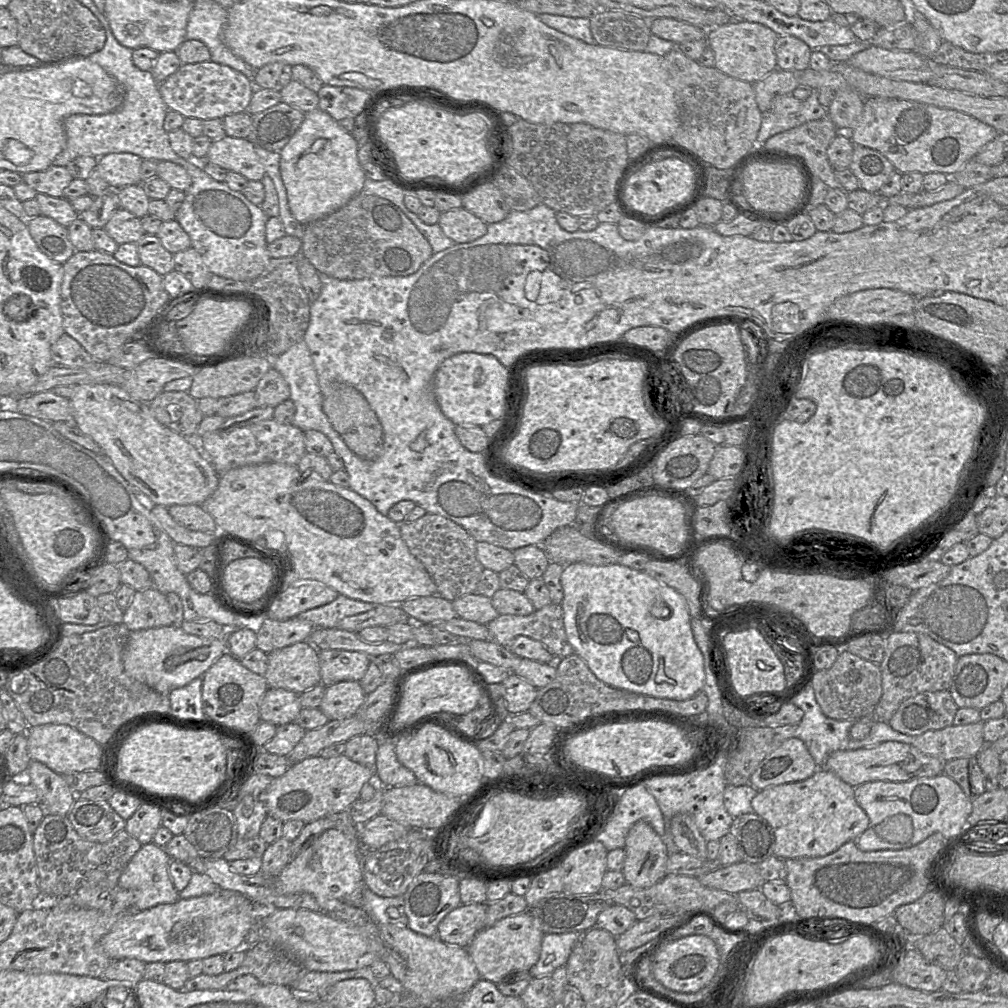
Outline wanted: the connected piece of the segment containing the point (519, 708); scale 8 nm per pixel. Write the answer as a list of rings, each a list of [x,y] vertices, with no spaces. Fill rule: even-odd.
[[[509,673],[502,682],[509,715],[527,712],[537,696],[537,688],[529,681]]]

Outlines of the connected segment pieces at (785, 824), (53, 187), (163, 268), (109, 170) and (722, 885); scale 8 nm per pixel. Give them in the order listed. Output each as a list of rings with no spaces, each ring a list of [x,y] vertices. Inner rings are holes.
[[[823,768],[804,781],[758,791],[751,806],[773,829],[774,856],[783,860],[831,854],[846,842],[857,839],[870,824],[868,815],[855,800],[854,787]]]
[[[51,165],[44,171],[28,172],[22,175],[23,181],[37,193],[53,197],[63,197],[64,189],[74,179],[66,166]]]
[[[146,233],[136,244],[141,264],[162,276],[174,269],[173,254],[163,247],[157,235]]]
[[[110,153],[98,159],[97,169],[111,189],[141,184],[140,168],[143,159],[132,153]]]
[[[741,861],[697,877],[702,885],[737,895],[742,891],[760,889],[766,881],[758,872],[758,864]]]

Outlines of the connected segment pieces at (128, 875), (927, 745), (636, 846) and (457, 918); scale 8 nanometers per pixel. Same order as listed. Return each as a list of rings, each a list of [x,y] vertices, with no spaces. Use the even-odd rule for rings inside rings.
[[[153,842],[142,845],[130,859],[119,877],[118,887],[133,893],[133,909],[131,911],[142,911],[159,904],[174,903],[179,899],[179,892],[174,887],[169,875],[171,860],[165,848]]]
[[[984,722],[929,730],[914,737],[912,745],[942,761],[975,757],[986,745],[983,737]]]
[[[637,821],[630,828],[623,849],[622,873],[627,884],[647,888],[667,875],[668,848],[649,823]]]
[[[460,904],[448,913],[437,927],[441,941],[467,947],[473,937],[485,927],[487,904]]]

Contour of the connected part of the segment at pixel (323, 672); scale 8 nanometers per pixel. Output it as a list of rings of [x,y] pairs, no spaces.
[[[339,649],[319,650],[321,684],[325,687],[341,681],[360,681],[371,657],[359,651]]]

